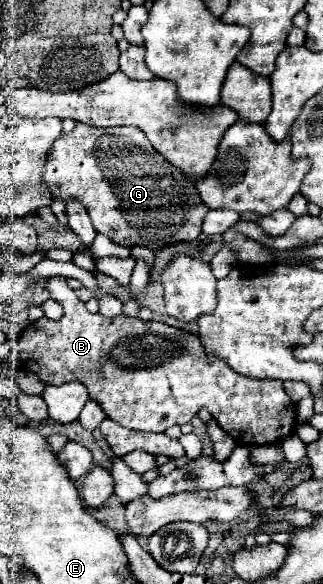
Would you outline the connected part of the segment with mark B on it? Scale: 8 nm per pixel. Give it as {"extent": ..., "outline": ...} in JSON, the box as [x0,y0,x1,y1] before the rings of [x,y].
{"extent":[18,278,296,444],"outline":[[[48,278],[48,290],[54,300],[64,308],[64,318],[52,322],[40,318],[26,326],[18,338],[18,354],[22,368],[34,372],[44,384],[60,386],[64,382],[78,380],[88,388],[92,400],[100,404],[104,414],[120,426],[144,432],[164,432],[174,424],[190,422],[202,408],[206,408],[214,420],[228,432],[238,444],[274,444],[288,438],[294,432],[296,408],[290,396],[282,388],[282,380],[254,380],[236,374],[226,362],[206,356],[196,334],[166,326],[162,322],[144,322],[140,318],[104,318],[102,314],[90,314],[76,292],[66,284],[66,278]]]}

